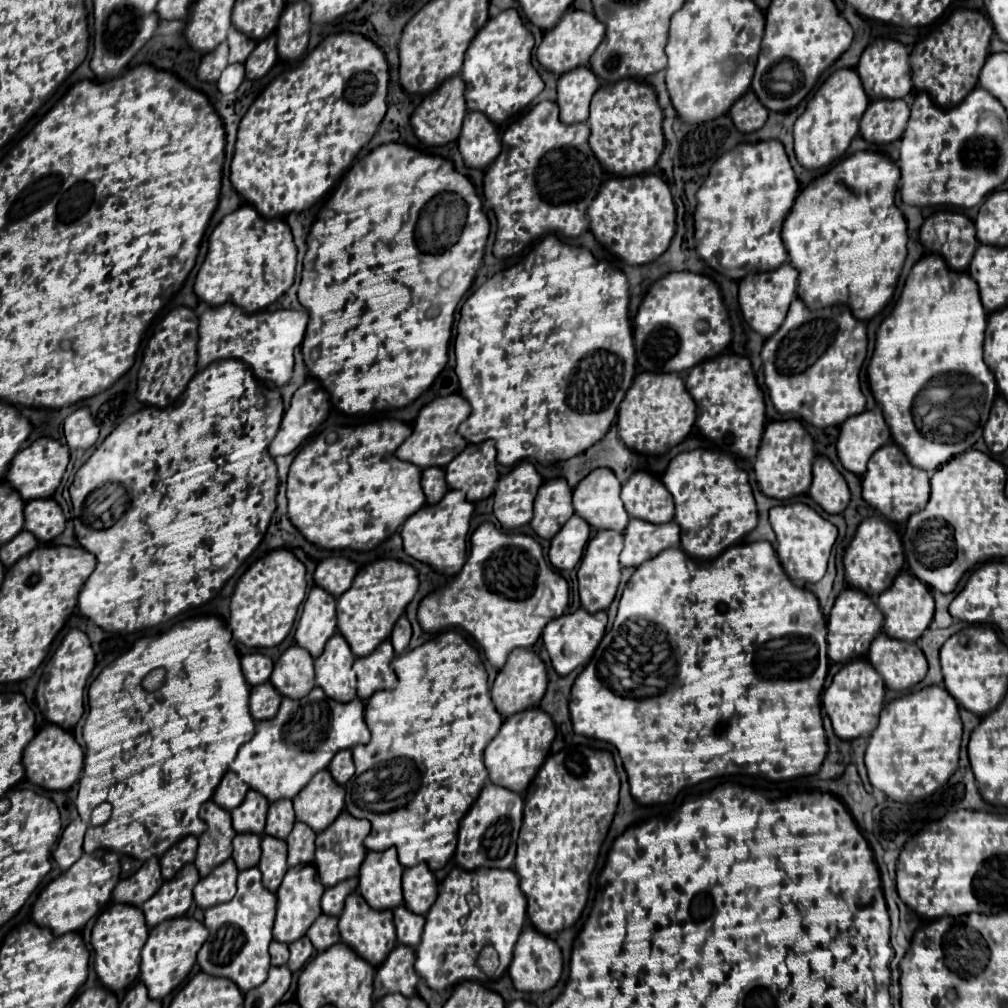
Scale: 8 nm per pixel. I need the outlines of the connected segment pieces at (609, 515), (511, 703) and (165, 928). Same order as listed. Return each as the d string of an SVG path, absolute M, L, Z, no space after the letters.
M594 469L574 489L574 511L594 529L624 531L630 517L620 501L622 483L610 469Z
M514 649L510 653L506 665L496 675L496 681L492 685L492 701L498 709L498 713L514 715L514 713L520 713L528 707L538 707L540 699L546 693L546 683L548 683L546 665L538 657L538 653L534 653L530 649Z
M176 917L150 929L150 937L142 949L140 981L148 987L148 995L152 999L164 999L188 977L192 965L196 963L196 953L200 951L206 937L208 929L194 917Z

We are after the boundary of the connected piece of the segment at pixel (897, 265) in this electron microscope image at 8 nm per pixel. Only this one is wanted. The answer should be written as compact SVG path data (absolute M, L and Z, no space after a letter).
M860 151L860 153L854 153L843 158L828 173L824 173L822 177L818 177L816 181L812 181L808 187L804 187L800 191L800 195L796 197L796 203L794 203L792 211L788 213L788 217L786 217L784 225L782 225L782 241L784 241L786 249L788 249L790 263L800 273L798 297L810 309L820 309L820 307L826 307L826 305L832 305L832 303L846 303L852 309L852 313L854 313L856 319L868 321L876 313L880 313L886 307L886 303L892 299L892 293L894 293L894 287L896 287L896 279L898 279L898 275L902 271L902 265L904 265L904 259L906 259L906 241L908 241L908 235L906 235L906 219L904 219L902 211L894 205L894 193L896 193L898 179L900 179L900 169L886 155L872 153L872 151Z

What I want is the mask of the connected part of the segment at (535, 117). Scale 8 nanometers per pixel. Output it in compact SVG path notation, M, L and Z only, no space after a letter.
M540 101L532 107L520 121L512 123L502 137L502 153L496 161L486 169L484 177L483 200L484 209L494 211L498 221L494 255L510 257L522 253L534 241L550 235L562 233L566 237L578 237L588 229L586 209L596 197L602 185L602 165L594 157L588 145L590 129L586 123L564 125L558 119L558 105L554 101Z

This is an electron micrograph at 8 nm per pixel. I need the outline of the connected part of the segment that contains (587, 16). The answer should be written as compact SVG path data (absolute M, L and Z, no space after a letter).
M568 9L564 13L564 17L558 21L558 25L544 33L544 39L536 51L536 57L542 67L546 67L552 73L562 75L566 71L580 67L580 65L588 65L592 53L596 51L596 47L604 39L604 31L606 31L604 23L600 23L592 13Z

